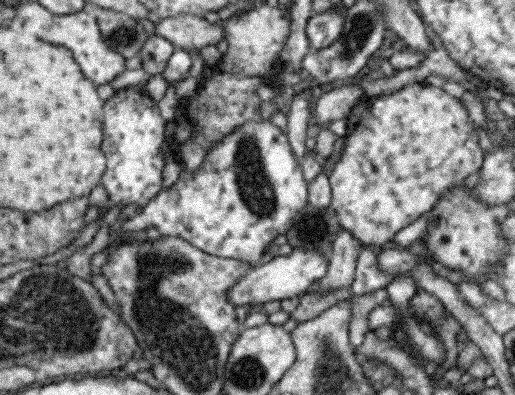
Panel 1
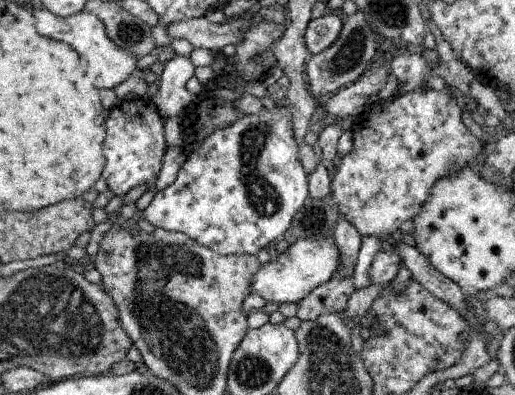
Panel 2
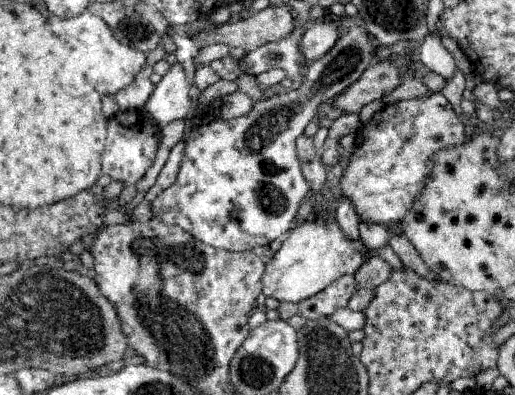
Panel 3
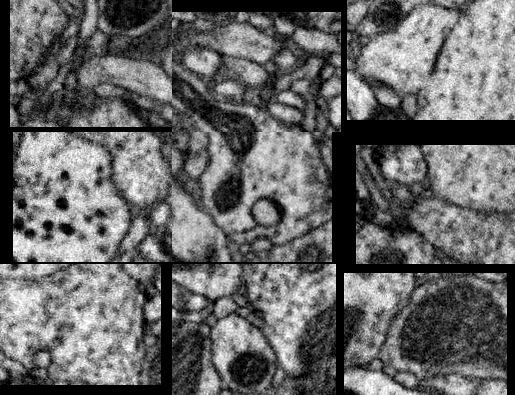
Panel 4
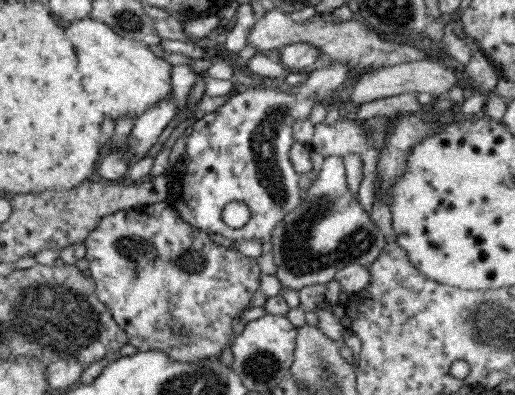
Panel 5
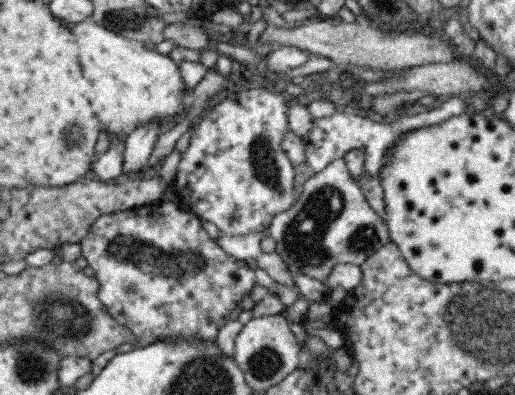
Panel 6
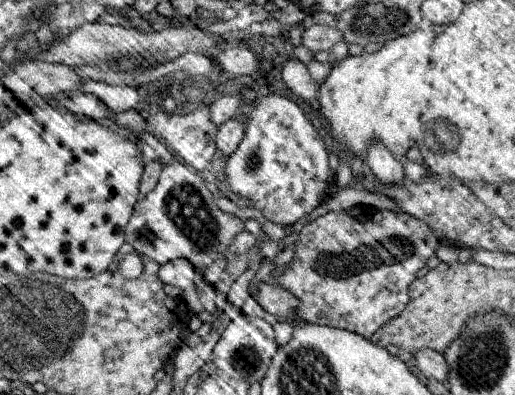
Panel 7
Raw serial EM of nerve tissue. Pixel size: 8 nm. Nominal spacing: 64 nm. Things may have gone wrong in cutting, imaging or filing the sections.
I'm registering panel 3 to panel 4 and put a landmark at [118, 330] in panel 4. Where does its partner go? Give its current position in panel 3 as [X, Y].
[385, 341]

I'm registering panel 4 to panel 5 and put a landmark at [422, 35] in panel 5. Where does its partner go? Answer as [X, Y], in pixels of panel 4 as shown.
[101, 30]

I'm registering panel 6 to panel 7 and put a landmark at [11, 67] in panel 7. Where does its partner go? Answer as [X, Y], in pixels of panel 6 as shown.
[503, 67]

